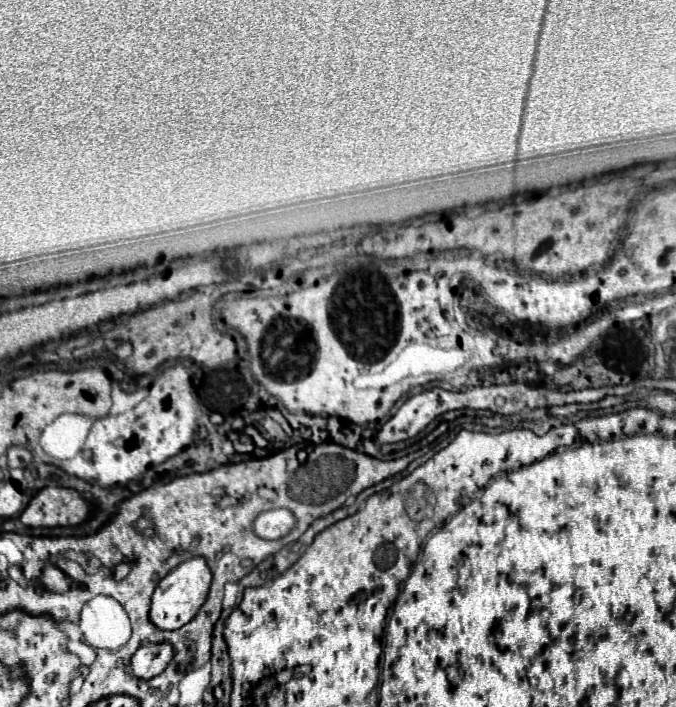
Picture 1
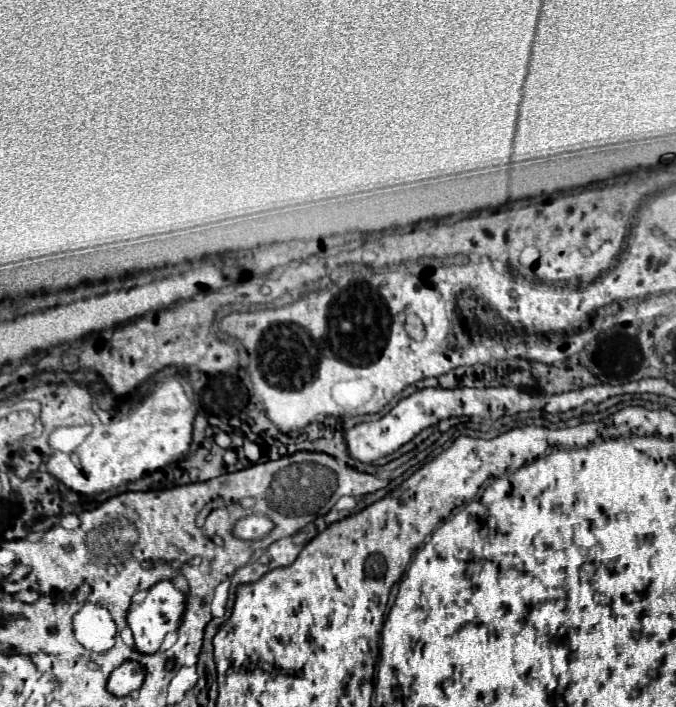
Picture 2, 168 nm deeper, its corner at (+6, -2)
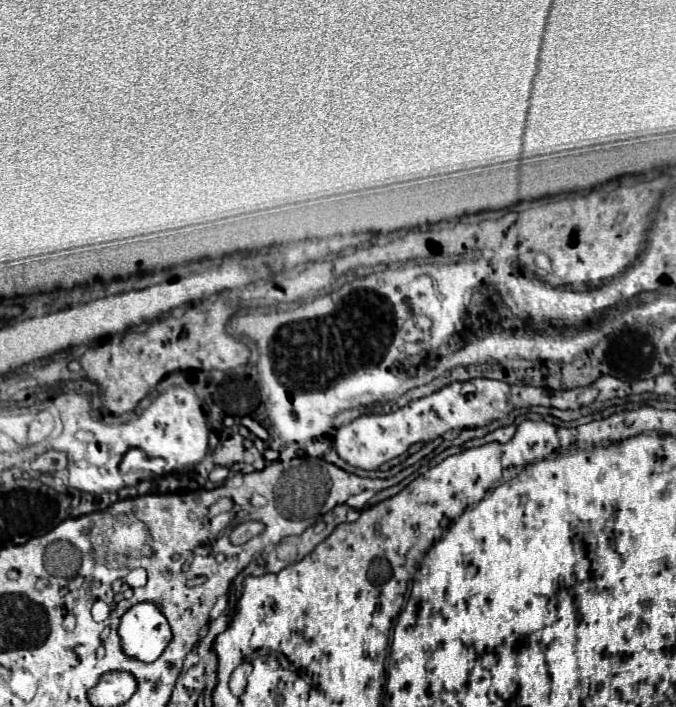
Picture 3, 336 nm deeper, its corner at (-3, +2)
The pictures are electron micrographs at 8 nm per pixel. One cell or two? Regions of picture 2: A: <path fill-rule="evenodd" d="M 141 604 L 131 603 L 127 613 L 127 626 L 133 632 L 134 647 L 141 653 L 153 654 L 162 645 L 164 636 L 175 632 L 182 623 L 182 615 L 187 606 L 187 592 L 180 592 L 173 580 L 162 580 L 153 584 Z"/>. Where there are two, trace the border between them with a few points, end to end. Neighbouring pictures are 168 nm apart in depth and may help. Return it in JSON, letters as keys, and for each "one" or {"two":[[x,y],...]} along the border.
{"A":"one"}

